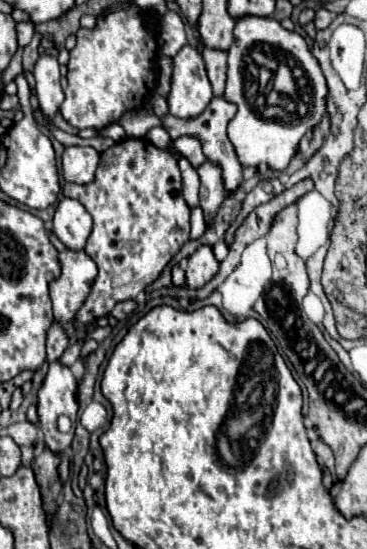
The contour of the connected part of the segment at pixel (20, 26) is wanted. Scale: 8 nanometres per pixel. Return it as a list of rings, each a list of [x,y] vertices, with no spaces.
[[[31,21],[17,23],[17,41],[19,41],[19,45],[21,45],[21,47],[25,47],[25,45],[31,41],[33,33],[35,33],[35,27],[33,27],[33,23],[31,23]]]

